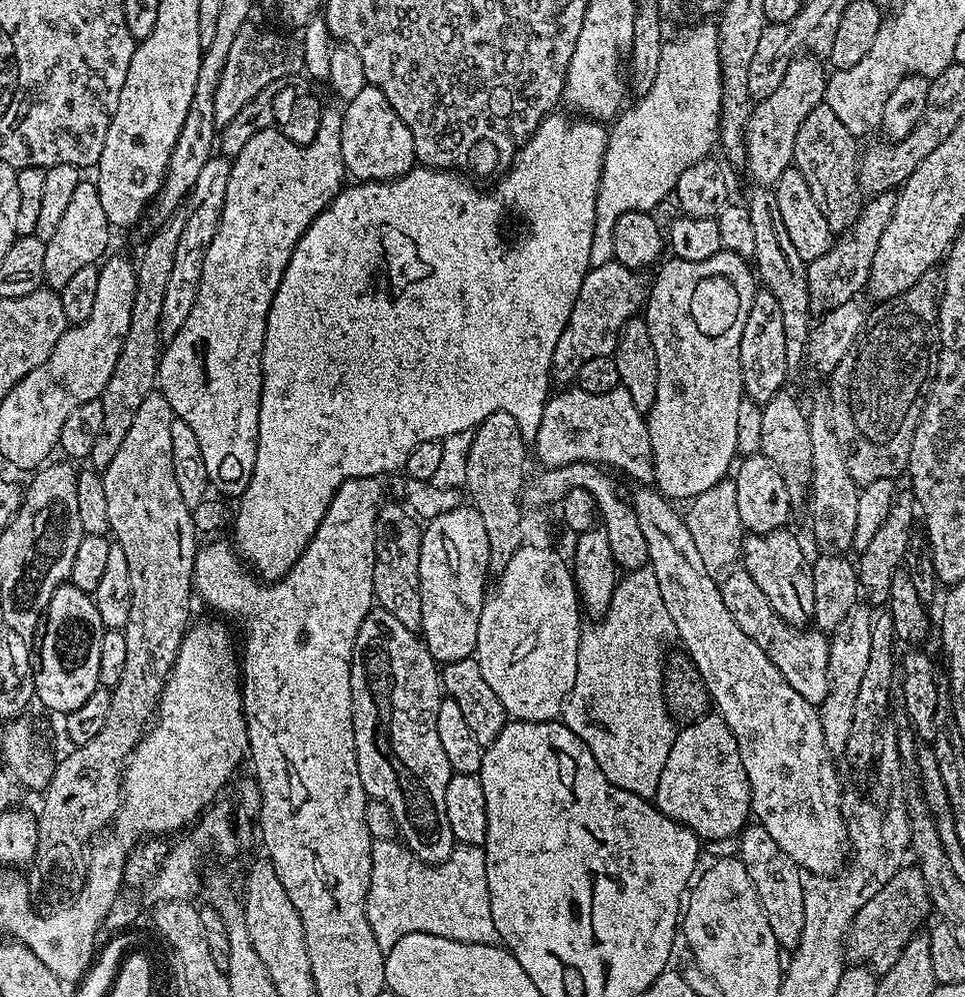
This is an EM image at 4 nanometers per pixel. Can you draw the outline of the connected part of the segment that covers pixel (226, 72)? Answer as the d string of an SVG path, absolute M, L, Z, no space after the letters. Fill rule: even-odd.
M249 22L234 38L234 46L230 46L230 54L226 57L226 64L222 70L222 76L218 82L218 90L214 94L214 122L218 126L229 124L268 84L280 82L283 76L288 76L291 72L300 72L304 66L301 45L294 39L287 40L284 36L279 36L276 32L267 32L264 28L255 28L255 23Z

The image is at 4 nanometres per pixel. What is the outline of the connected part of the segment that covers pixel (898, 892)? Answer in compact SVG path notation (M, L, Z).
M903 866L879 890L871 900L858 910L854 922L848 927L846 956L849 961L867 966L877 974L883 974L898 962L898 954L914 934L914 921L910 904L929 904L926 882L919 867Z

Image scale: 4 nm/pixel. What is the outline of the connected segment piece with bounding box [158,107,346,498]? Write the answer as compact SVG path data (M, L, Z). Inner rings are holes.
M325 107L322 112L322 123L318 126L316 138L309 144L295 144L290 138L286 138L280 133L279 127L273 126L254 134L246 146L232 160L230 170L230 182L226 182L226 194L222 202L222 218L218 222L218 234L214 234L214 242L210 242L210 250L206 250L206 258L202 262L202 278L194 298L194 310L190 310L190 318L182 322L178 334L174 334L172 340L163 345L160 354L160 370L158 373L158 391L161 396L170 402L172 415L177 420L186 422L190 430L194 430L198 438L198 446L202 449L202 462L206 462L206 474L208 475L209 485L216 488L221 497L239 498L250 486L250 474L254 474L254 458L256 457L256 435L258 434L258 410L260 409L260 395L262 394L262 350L264 349L264 339L266 338L266 326L268 325L268 315L274 294L282 282L282 274L290 262L290 254L294 254L294 246L302 238L302 234L322 214L322 210L333 198L340 193L340 189L346 184L346 169L342 158L342 122L344 117L341 109Z

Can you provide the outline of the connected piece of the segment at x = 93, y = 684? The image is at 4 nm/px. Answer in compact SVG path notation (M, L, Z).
M65 582L54 590L48 608L42 617L42 631L38 636L38 667L34 672L37 701L41 700L52 712L63 714L70 710L78 710L90 694L100 687L98 678L98 657L102 647L102 634L106 631L102 618L96 609L95 599L89 593L78 590L71 582Z

